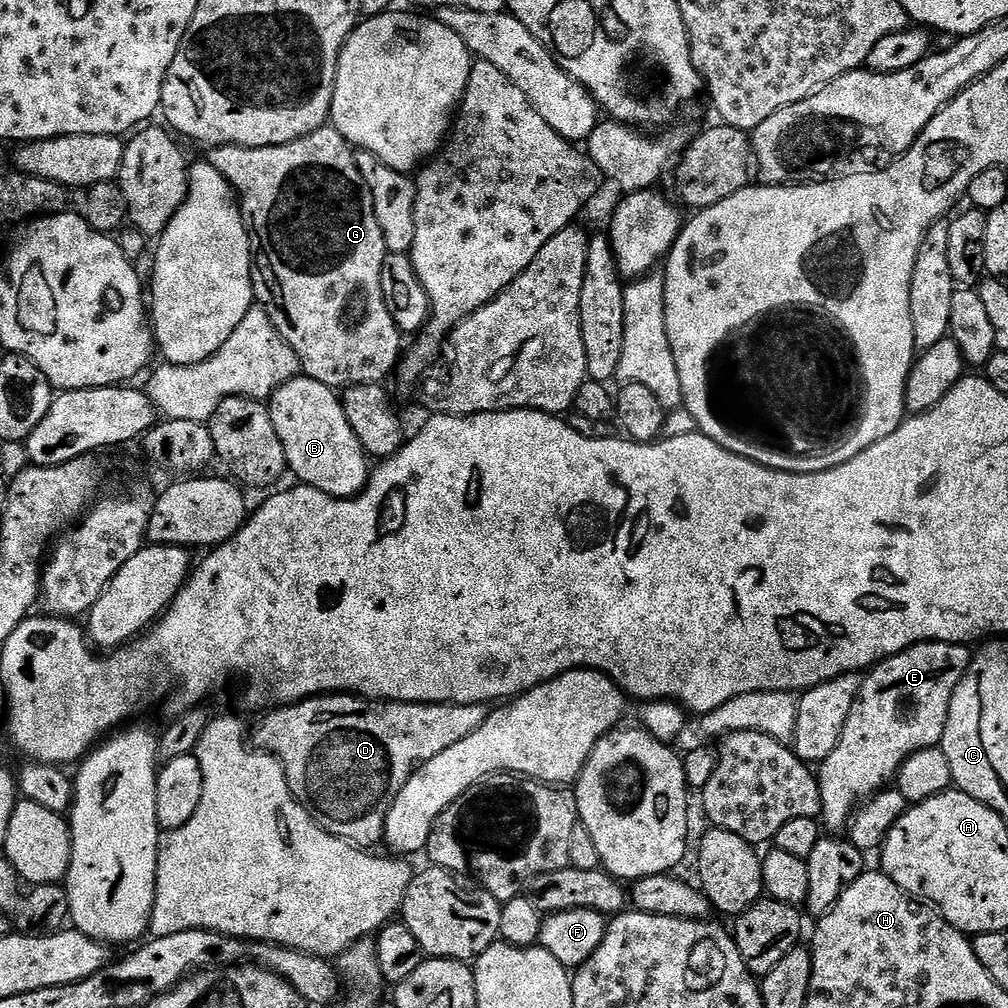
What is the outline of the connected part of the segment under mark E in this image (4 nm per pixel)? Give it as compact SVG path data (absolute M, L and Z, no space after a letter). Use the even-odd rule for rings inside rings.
M946 642L915 644L912 648L902 650L902 654L886 658L861 679L858 698L850 710L850 718L846 718L842 738L838 746L834 746L834 754L830 754L830 758L826 758L818 768L818 779L822 790L822 810L819 819L827 831L828 828L832 831L829 833L843 833L856 809L865 800L869 800L878 792L883 792L895 781L906 758L910 758L918 750L935 748L939 745L946 730L946 718L950 702L954 698L954 690L958 682L962 682L973 655L973 649L967 644Z

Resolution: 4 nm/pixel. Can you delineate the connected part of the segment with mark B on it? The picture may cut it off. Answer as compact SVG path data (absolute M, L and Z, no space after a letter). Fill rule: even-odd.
M301 374L283 384L267 405L274 434L278 434L286 454L287 471L293 472L301 485L322 490L336 500L349 500L363 492L370 475L370 457L350 430L341 397L333 388Z

